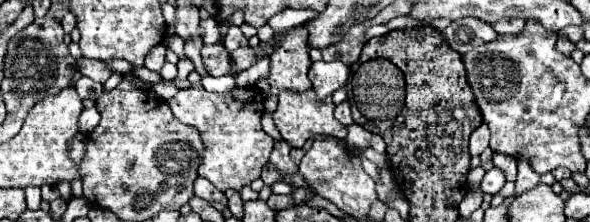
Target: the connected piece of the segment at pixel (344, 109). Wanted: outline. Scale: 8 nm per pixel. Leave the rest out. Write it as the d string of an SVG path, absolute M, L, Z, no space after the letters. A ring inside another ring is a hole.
M345 101L345 103L341 103L341 105L337 105L337 107L335 107L335 117L337 117L343 125L351 125L351 123L353 123L349 101Z

